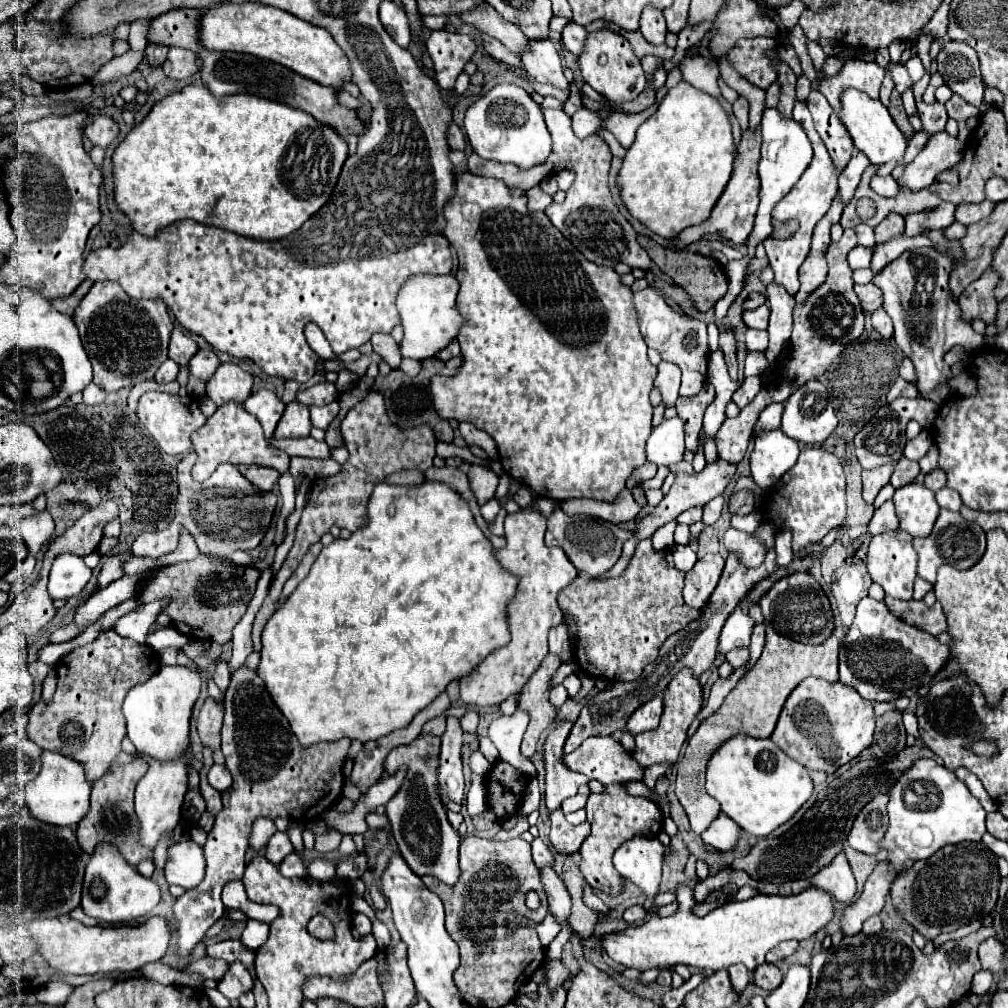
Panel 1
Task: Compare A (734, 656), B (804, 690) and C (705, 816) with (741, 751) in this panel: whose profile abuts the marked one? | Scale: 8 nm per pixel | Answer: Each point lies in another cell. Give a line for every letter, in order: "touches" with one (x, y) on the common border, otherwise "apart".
A: apart
B: touches (789, 755)
C: touches (714, 754)

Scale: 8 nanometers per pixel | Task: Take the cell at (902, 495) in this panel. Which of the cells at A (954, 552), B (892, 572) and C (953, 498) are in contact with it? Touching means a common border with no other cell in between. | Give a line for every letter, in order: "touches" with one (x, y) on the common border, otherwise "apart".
A: touches (932, 526)
B: touches (906, 531)
C: touches (936, 500)

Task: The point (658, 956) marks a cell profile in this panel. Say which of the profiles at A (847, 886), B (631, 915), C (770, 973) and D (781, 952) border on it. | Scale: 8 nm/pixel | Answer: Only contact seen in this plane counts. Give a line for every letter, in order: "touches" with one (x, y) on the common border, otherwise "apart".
A: touches (826, 889)
B: touches (640, 922)
C: touches (757, 966)
D: touches (779, 943)

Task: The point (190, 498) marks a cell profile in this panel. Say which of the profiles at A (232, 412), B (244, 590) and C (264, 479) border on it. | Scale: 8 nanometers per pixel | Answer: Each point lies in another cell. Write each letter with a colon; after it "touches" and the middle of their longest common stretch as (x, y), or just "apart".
A: touches (211, 473)
B: touches (210, 553)
C: touches (251, 482)

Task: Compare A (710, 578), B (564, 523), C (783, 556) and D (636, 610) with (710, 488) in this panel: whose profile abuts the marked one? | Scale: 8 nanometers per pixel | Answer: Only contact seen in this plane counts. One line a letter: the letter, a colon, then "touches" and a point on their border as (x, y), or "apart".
A: apart
B: touches (620, 556)
C: apart
D: touches (628, 560)

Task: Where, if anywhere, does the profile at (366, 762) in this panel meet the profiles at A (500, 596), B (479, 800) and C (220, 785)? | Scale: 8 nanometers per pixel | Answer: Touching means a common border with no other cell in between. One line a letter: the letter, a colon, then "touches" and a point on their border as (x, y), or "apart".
A: touches (407, 725)
B: apart
C: apart

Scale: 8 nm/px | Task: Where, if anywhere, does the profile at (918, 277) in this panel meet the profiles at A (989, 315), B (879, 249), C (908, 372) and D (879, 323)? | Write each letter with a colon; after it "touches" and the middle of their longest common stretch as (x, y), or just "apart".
A: touches (960, 313)
B: touches (901, 254)
C: touches (914, 367)
D: touches (891, 319)

